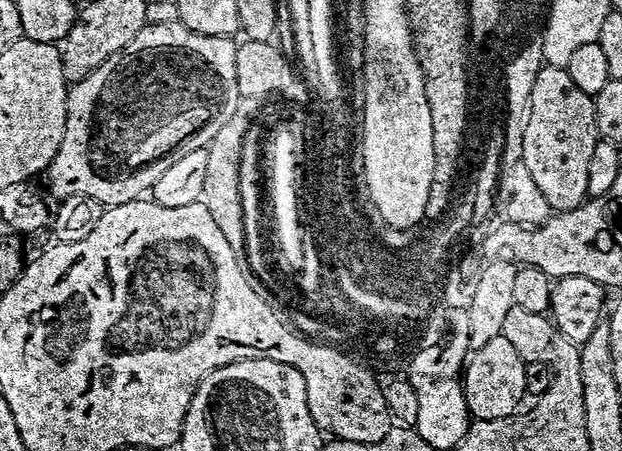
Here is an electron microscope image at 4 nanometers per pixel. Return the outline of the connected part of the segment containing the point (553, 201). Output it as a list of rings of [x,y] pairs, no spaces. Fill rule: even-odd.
[[[542,65],[531,89],[524,126],[521,162],[543,192],[550,211],[574,210],[586,201],[587,163],[599,140],[591,95],[579,89],[564,68]]]

